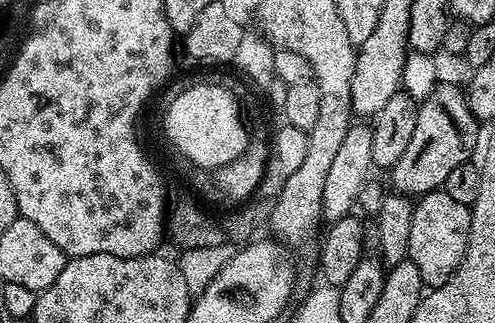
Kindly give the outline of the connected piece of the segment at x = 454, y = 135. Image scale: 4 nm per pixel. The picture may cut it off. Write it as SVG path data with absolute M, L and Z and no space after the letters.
M438 83L426 99L420 101L416 109L418 116L412 140L405 153L390 169L389 176L394 186L392 189L400 195L420 196L438 191L450 171L468 163L472 157L479 122L468 108L464 91L460 87L458 89L443 83Z

